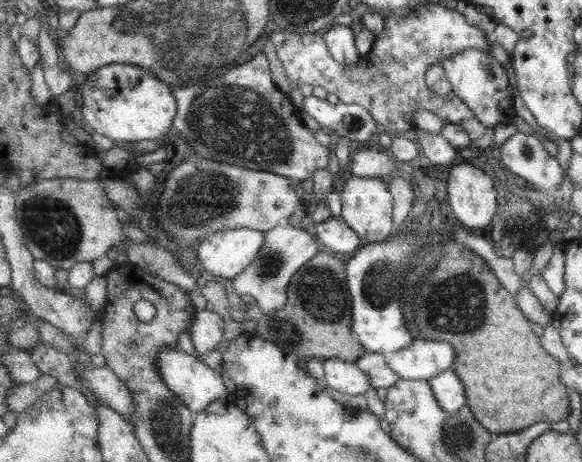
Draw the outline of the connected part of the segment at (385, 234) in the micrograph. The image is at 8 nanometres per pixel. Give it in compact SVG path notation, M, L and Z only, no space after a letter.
M351 174L340 192L342 201L341 216L357 232L362 242L383 242L389 238L394 221L394 195L390 184L379 178L360 177Z

